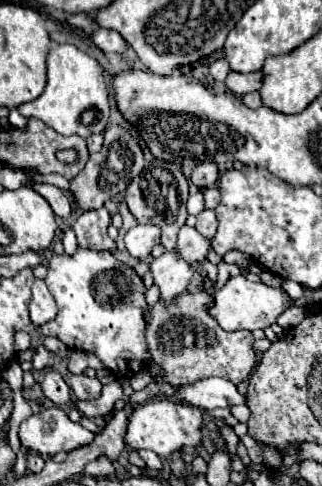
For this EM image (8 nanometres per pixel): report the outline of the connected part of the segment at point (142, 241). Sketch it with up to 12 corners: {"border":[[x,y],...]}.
{"border":[[135,225],[125,249],[135,259],[149,257],[159,243],[159,227]]}

